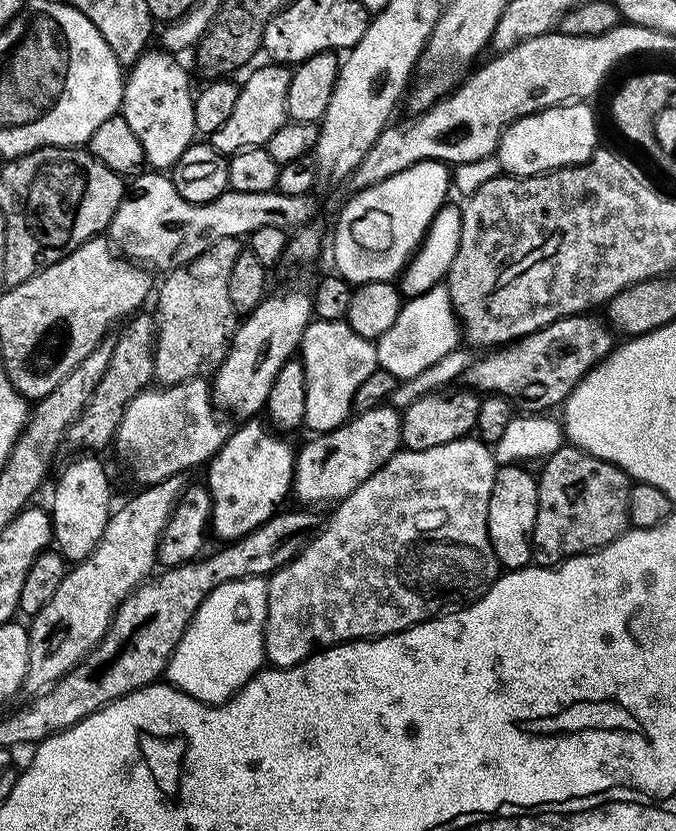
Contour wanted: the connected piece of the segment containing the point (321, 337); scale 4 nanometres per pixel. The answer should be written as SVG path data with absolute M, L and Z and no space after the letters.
M313 319L307 330L304 331L304 337L300 339L298 359L304 363L306 370L306 414L304 415L304 422L309 429L312 427L311 431L316 434L334 430L339 424L349 419L350 413L353 411L352 399L358 386L362 386L362 382L366 382L366 378L370 378L370 374L378 366L375 343L354 334L354 330L350 330L350 326L344 320L326 322L325 320Z

